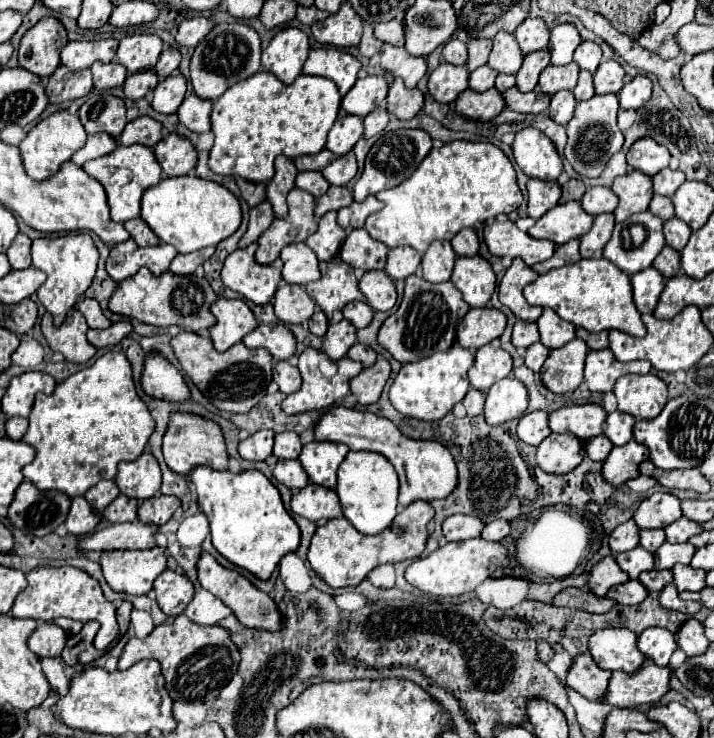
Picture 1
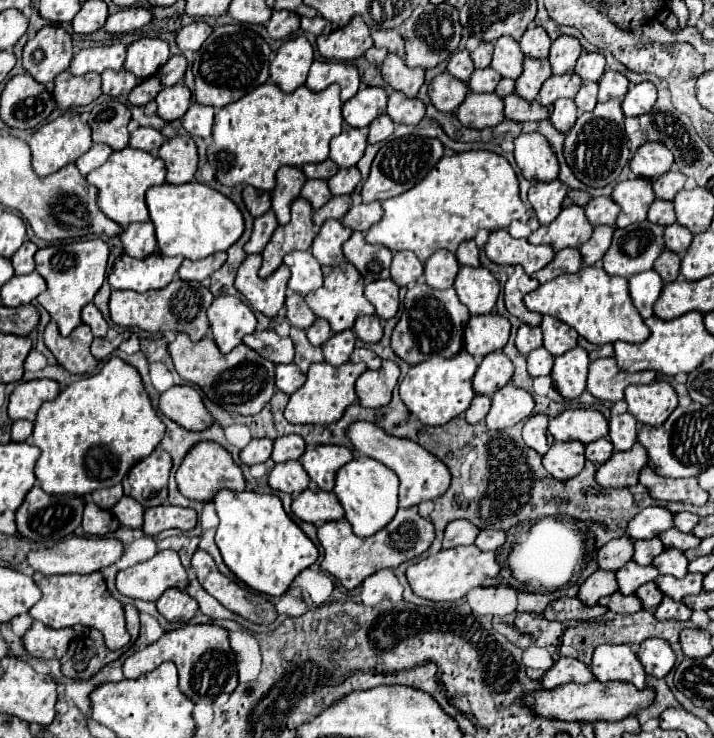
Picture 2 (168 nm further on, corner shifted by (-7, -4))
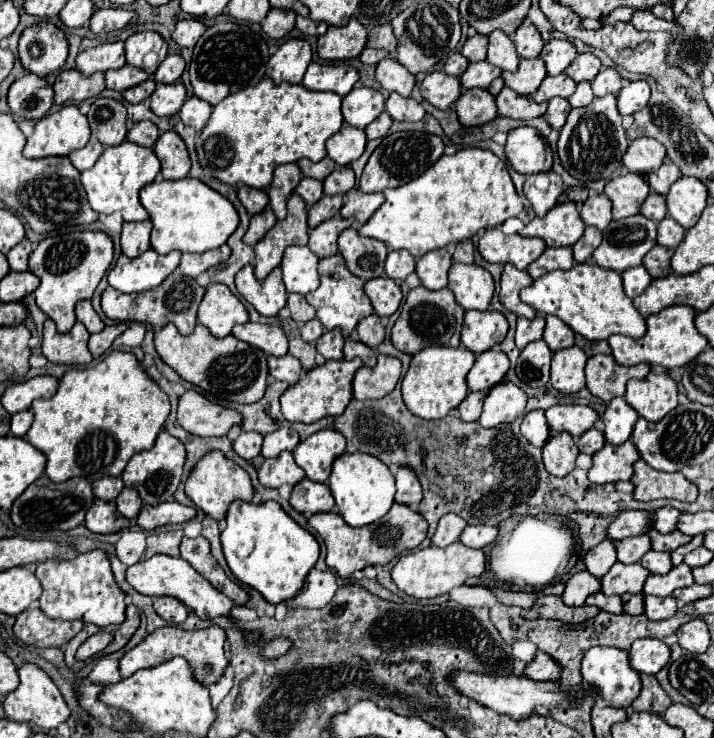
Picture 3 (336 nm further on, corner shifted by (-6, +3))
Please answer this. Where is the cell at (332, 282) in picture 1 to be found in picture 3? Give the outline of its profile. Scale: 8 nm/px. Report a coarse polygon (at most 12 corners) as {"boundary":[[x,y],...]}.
{"boundary":[[339,254],[319,260],[307,294],[325,330],[345,338],[373,312],[365,280]]}

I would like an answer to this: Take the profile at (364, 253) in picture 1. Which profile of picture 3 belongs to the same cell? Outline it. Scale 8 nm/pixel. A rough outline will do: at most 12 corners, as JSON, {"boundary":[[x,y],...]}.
{"boundary":[[355,228],[339,236],[347,268],[365,280],[385,276],[387,246]]}

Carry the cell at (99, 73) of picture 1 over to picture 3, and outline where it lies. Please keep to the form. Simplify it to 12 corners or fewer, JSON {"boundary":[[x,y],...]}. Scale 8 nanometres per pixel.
{"boundary":[[125,64],[105,72],[107,88],[123,92],[145,82],[149,74]]}

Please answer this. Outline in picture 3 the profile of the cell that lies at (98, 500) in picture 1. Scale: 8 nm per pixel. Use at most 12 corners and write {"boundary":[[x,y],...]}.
{"boundary":[[103,476],[93,482],[101,500],[115,500],[123,490],[121,476]]}

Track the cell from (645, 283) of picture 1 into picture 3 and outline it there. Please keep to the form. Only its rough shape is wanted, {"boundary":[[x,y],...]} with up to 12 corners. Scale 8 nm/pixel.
{"boundary":[[643,266],[629,268],[621,274],[629,298],[639,296],[651,276]]}

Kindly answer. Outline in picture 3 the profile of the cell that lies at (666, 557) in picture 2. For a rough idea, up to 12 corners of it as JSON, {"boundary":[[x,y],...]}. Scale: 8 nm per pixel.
{"boundary":[[649,550],[641,558],[651,574],[673,568],[669,552]]}

